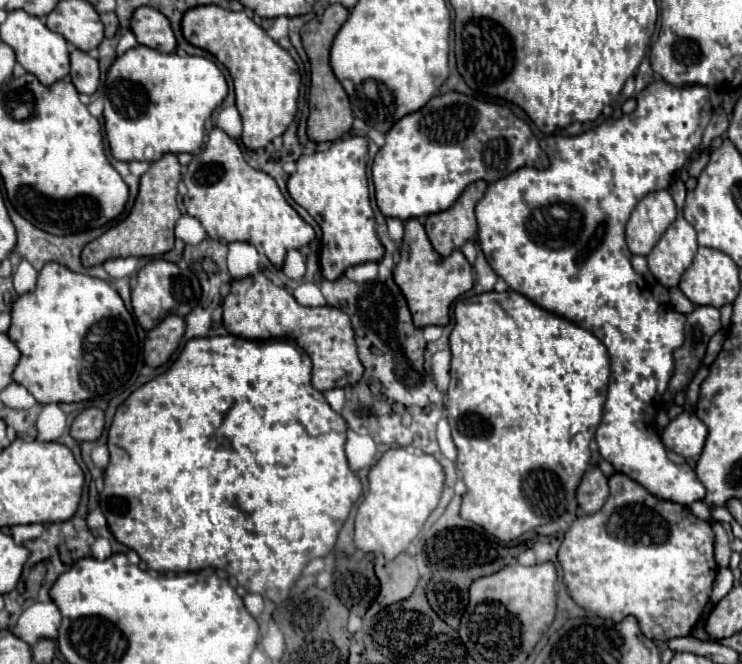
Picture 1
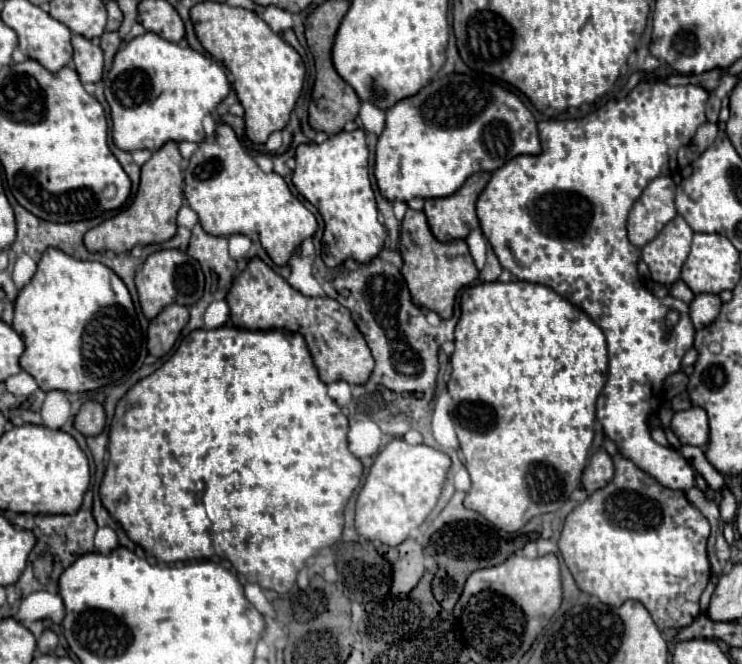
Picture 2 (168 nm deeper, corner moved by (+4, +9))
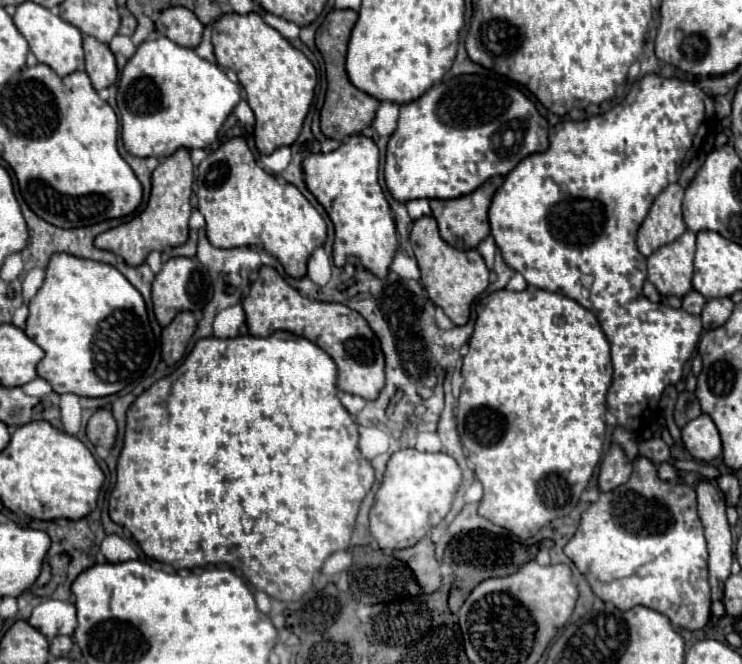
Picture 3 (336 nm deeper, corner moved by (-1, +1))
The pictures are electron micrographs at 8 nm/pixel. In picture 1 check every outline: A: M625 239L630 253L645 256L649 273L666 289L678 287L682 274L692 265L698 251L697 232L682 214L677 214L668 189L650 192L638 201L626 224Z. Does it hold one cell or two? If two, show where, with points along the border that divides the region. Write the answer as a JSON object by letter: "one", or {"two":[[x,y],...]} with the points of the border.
{"A":{"two":[[678,214],[661,235],[645,256]]}}

